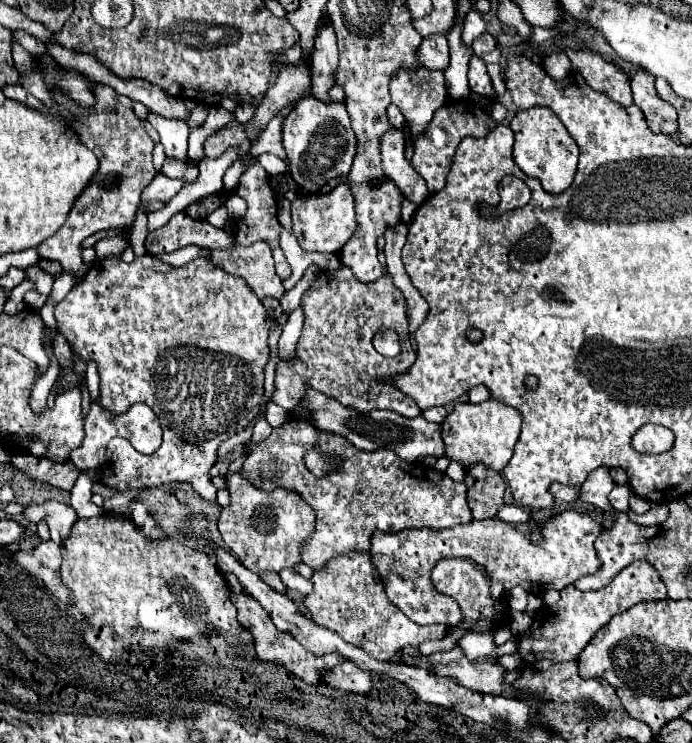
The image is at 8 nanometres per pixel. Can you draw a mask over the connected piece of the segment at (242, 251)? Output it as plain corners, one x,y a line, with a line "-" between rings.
259,240
251,246
237,246
231,252
211,250
211,262
231,276
243,278
247,286
259,296
259,300
275,298
281,300
285,294
283,282
275,272
271,246

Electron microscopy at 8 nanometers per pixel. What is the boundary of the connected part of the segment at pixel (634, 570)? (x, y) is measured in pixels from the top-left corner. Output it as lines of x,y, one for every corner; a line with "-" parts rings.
635,560
635,564
623,568
611,580
611,584
599,590
581,592
571,584
561,590
561,598
557,604
543,606
543,610
535,614
533,626
519,638
519,652
525,662
533,662
533,658
547,658
555,662
577,660
577,656
583,652
595,632
615,614
625,612
639,600
661,600
665,596
667,590
663,588
663,580
659,580
659,574
655,572
655,568
651,568
651,564
647,564
647,560

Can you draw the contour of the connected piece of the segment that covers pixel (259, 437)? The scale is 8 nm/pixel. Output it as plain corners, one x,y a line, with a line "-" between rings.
262,418
257,422
255,428
253,429
253,436
251,441
254,443
263,442
271,434
273,428
268,424
268,422

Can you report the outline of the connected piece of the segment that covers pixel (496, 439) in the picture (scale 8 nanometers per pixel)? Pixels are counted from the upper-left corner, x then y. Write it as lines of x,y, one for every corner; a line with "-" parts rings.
493,398
481,404
457,404
443,422
443,440
447,456
449,460
459,460
465,468
483,462
485,466
503,472
503,468
513,456
513,448
521,432
521,422
523,416
518,411

